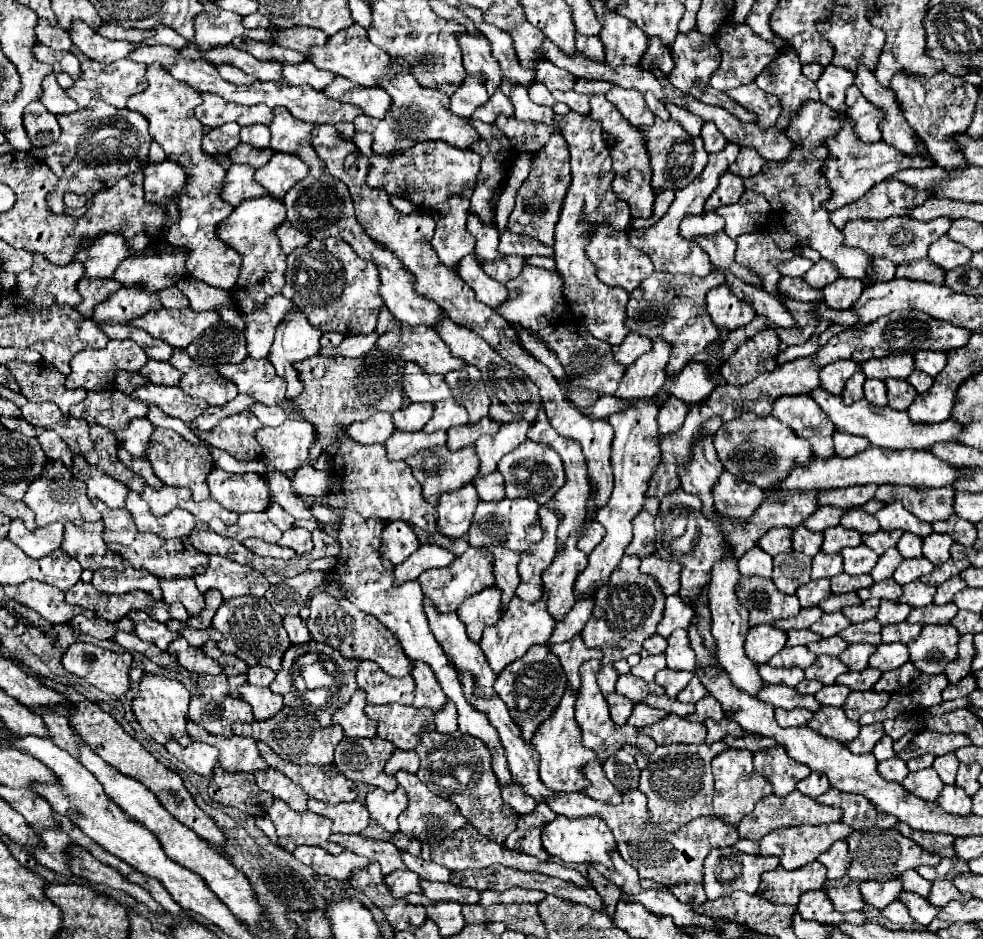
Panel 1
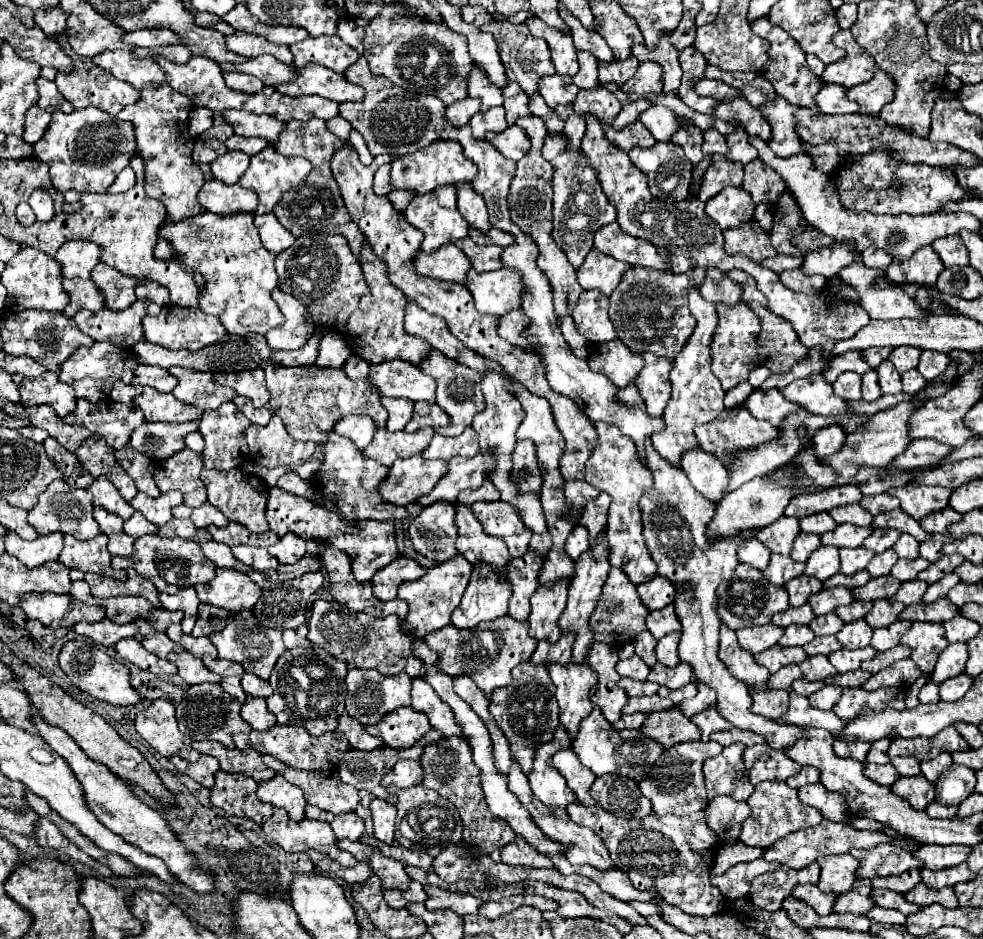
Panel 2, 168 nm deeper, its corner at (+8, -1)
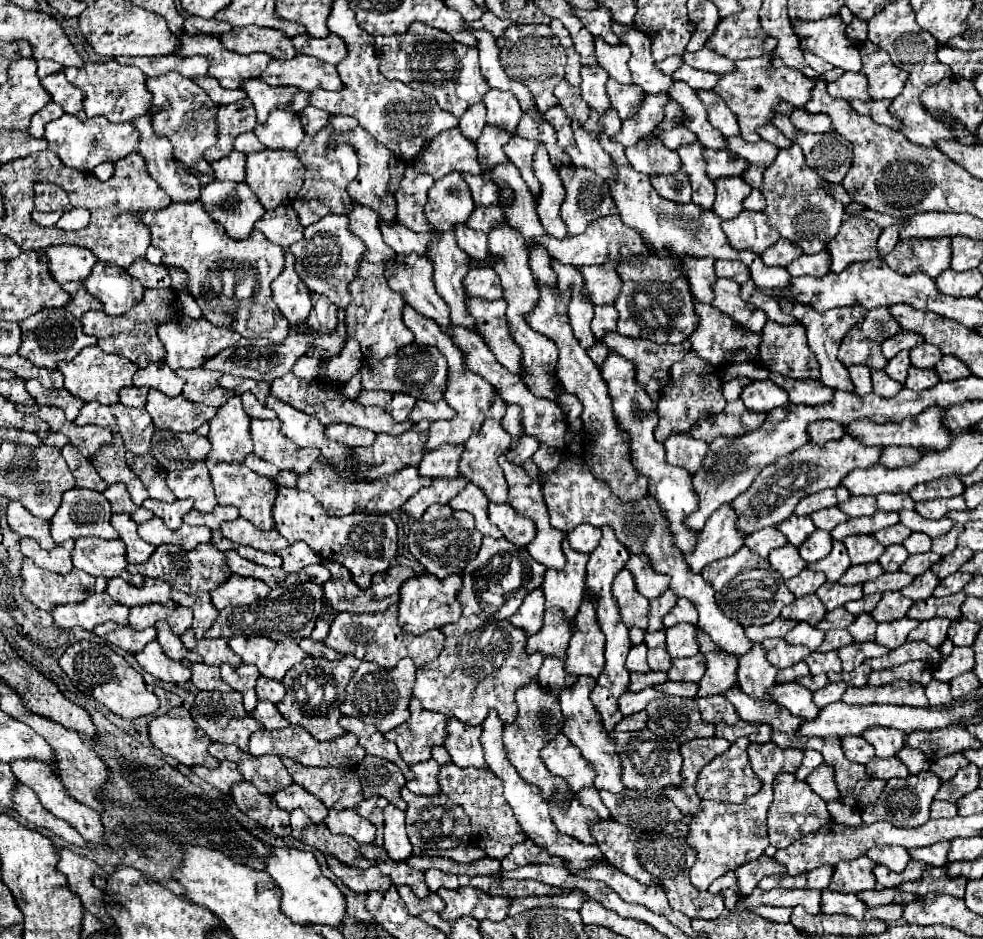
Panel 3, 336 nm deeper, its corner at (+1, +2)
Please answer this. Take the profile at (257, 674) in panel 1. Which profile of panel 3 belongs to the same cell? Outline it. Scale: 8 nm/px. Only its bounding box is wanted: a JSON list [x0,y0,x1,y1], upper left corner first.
[257,677,285,703]

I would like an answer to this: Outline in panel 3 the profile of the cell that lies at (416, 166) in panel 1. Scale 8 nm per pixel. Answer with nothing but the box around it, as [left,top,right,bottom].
[415,127,481,179]

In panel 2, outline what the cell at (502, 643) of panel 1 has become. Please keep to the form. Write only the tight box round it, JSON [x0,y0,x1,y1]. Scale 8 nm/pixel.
[424,614,538,698]

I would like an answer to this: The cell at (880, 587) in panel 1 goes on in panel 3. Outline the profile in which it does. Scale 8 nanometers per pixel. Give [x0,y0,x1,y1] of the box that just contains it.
[863,571,913,593]

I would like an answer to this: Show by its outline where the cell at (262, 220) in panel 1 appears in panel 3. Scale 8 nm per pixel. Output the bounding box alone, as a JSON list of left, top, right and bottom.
[141,201,289,343]

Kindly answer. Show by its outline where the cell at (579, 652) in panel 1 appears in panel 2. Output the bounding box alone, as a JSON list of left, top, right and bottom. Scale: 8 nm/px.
[548,660,596,738]

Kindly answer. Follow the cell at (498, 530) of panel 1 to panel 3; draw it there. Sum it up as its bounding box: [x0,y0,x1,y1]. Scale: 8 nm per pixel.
[489,503,535,547]

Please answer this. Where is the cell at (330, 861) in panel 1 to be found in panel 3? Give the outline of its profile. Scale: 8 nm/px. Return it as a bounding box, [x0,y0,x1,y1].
[327,859,391,893]

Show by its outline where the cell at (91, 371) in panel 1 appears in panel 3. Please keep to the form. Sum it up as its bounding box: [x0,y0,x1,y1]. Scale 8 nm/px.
[57,345,139,405]

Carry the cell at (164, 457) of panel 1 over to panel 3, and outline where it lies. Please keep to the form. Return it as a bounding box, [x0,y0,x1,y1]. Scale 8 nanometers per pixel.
[167,461,217,513]

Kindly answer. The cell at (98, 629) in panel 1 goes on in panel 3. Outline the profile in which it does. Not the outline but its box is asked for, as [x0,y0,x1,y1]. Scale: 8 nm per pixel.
[95,623,157,655]

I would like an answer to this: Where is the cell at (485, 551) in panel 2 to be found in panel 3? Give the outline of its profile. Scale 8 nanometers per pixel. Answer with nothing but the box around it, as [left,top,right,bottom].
[449,483,503,537]

